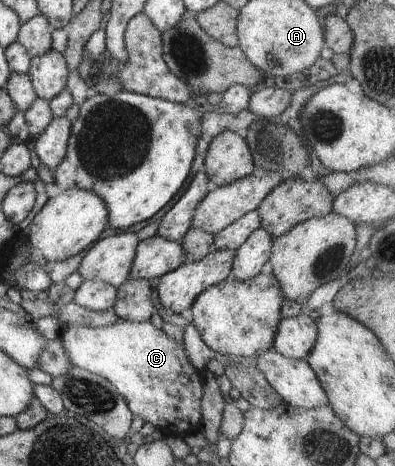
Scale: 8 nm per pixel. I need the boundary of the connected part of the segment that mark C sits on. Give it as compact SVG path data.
M119 318L116 324L97 327L71 324L62 329L59 341L63 342L73 366L108 379L125 399L131 413L139 415L145 423L154 425L163 435L184 438L189 434L202 431L200 401L203 395L204 377L201 371L191 364L183 344L177 343L149 320L132 322Z

